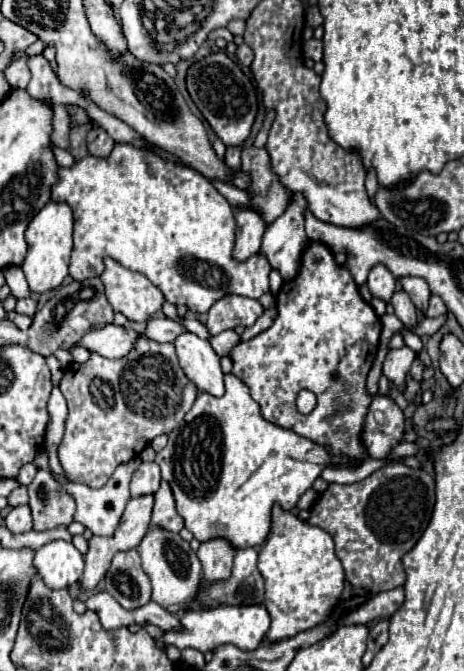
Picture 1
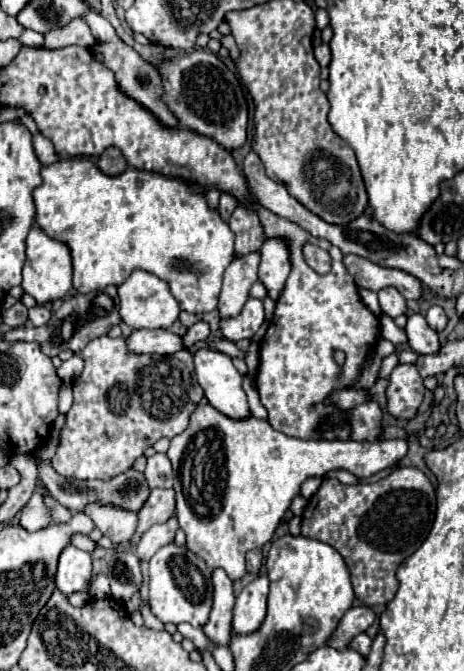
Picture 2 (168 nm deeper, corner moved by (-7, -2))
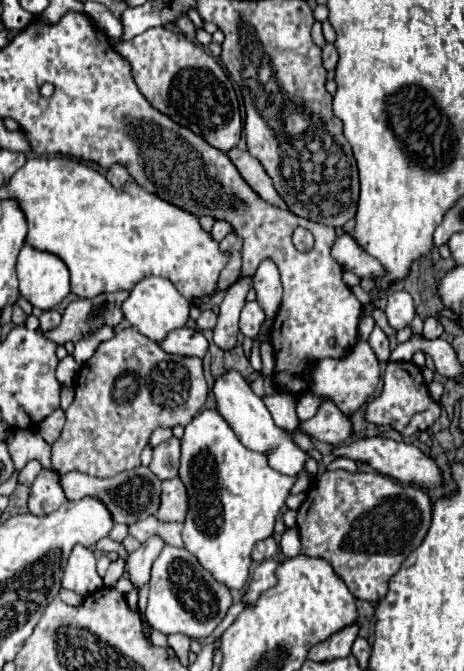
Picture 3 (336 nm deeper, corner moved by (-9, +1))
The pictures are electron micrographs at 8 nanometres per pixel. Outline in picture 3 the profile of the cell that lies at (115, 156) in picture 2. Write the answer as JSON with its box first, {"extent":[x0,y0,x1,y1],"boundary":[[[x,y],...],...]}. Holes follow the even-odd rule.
{"extent":[105,165,131,189],"boundary":[[[113,165],[113,167],[105,173],[105,177],[107,177],[107,181],[111,181],[111,185],[113,185],[115,189],[121,189],[127,181],[131,181],[131,175],[129,175],[127,169],[121,167],[121,165]]]}

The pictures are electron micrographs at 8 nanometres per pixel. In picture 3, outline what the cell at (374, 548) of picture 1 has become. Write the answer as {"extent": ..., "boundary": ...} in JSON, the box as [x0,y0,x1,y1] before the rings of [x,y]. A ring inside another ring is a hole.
{"extent":[297,471,431,601],"boundary":[[[325,471],[317,477],[307,491],[307,499],[299,507],[297,527],[303,543],[303,555],[323,557],[331,563],[335,573],[345,581],[349,591],[357,599],[381,601],[387,595],[389,577],[393,577],[405,557],[417,549],[431,525],[431,501],[425,491],[413,485],[393,483],[379,473],[349,473],[349,471]]]}

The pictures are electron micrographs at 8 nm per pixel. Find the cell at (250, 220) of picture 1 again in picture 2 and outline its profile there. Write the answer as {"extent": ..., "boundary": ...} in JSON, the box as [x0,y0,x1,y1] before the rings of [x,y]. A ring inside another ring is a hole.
{"extent":[219,252,259,316],"boundary":[[[249,252],[245,256],[235,256],[235,260],[225,270],[223,290],[219,296],[219,314],[237,316],[243,304],[249,298],[249,288],[257,280],[257,266],[259,266],[259,252]]]}

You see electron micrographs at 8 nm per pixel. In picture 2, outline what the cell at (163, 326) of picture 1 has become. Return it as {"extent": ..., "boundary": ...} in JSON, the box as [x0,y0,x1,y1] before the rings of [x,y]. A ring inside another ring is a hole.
{"extent":[181,322,209,348],"boundary":[[[197,322],[193,324],[191,328],[187,328],[187,332],[181,336],[185,348],[191,348],[195,342],[201,342],[201,340],[207,340],[209,338],[209,326],[205,322]]]}

